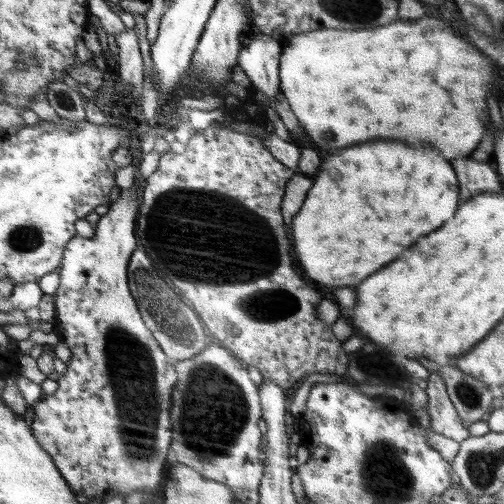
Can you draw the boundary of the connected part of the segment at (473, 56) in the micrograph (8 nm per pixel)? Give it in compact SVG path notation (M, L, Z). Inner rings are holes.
M420 18L416 22L400 22L398 20L394 24L384 26L384 28L372 28L372 30L348 30L341 32L339 29L334 28L320 28L320 30L291 37L283 44L279 58L279 89L285 96L288 104L291 105L291 111L298 117L299 125L303 128L305 134L308 134L312 146L316 144L320 150L326 150L326 152L342 150L342 148L354 146L358 142L368 142L368 140L372 140L372 134L374 134L374 140L400 140L404 144L412 144L412 146L432 144L448 160L462 158L462 156L468 157L468 154L478 146L480 138L484 136L482 124L480 124L482 112L484 112L485 123L490 122L488 120L490 116L488 116L486 96L494 90L494 86L496 86L494 80L500 80L501 84L502 74L500 74L500 70L494 68L494 64L488 60L488 56L484 56L472 44L464 42L446 22L436 20L436 18ZM414 52L416 52L416 62L410 60L410 54L414 56Z

